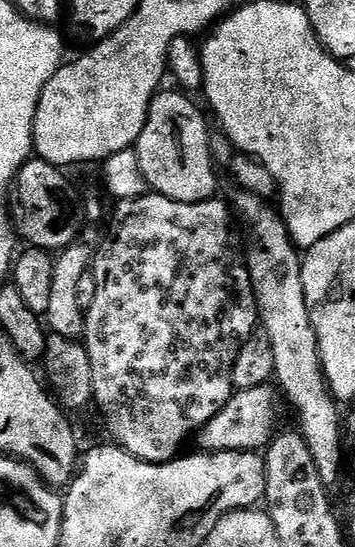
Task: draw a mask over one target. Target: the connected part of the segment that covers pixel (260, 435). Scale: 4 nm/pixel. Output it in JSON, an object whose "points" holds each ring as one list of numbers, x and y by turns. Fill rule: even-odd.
{"points":[[272,384,235,391,232,399,209,422,200,427,194,442,200,445,197,447,201,451,213,454,243,450,263,451,281,429,280,409,285,409,285,406,279,389]]}

